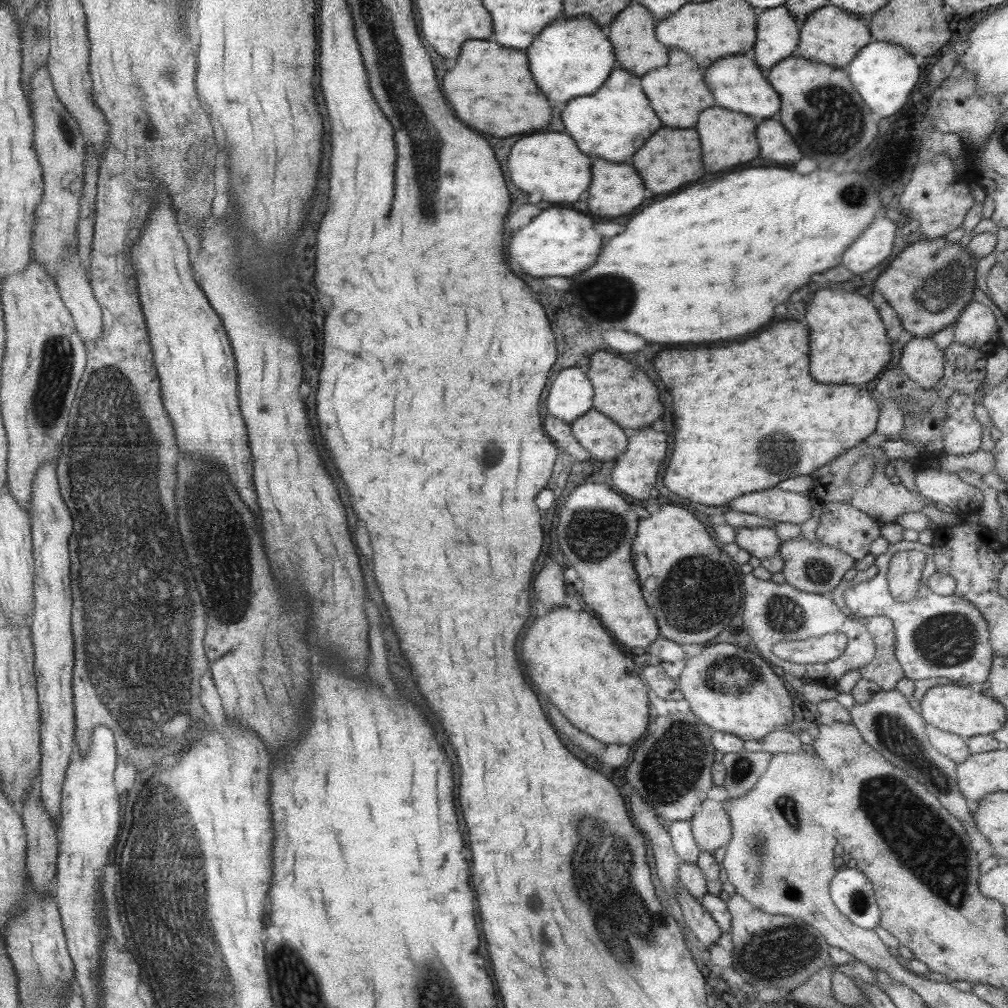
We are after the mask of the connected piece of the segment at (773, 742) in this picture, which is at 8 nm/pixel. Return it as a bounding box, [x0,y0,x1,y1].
[745,725,802,755]

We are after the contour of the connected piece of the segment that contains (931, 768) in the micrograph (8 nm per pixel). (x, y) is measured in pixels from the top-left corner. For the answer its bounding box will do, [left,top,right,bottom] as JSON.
[848,689,977,820]

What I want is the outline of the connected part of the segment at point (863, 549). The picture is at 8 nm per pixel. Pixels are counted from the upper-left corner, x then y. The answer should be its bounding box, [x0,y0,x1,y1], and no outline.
[816,503,881,561]

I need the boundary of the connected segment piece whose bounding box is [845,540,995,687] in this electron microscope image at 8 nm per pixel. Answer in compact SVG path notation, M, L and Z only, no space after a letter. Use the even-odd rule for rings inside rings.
M910 540L890 543L886 553L875 560L874 566L878 568L878 574L867 582L846 589L846 604L861 617L888 617L893 620L897 636L896 659L902 665L906 678L922 680L942 676L957 684L979 687L989 677L995 656L990 646L989 624L978 607L970 601L956 595L940 596L930 590L928 580L937 572L934 556L932 545L924 546L918 541ZM902 550L918 550L926 556L918 595L910 602L894 599L889 592L887 580L888 566L894 554Z

